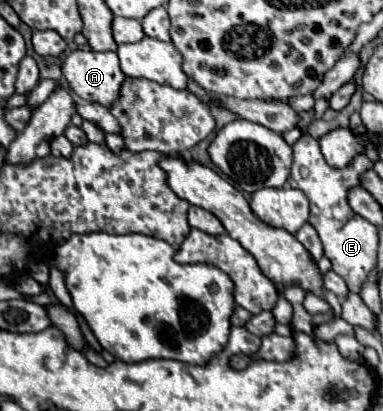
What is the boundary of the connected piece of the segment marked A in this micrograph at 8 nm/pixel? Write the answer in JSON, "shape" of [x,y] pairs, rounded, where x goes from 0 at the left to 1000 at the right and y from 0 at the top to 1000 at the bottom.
{"shape":[[[201,117],[180,131],[180,141],[164,146],[159,175],[191,229],[201,229],[227,248],[253,248],[269,258],[290,258],[305,243],[311,214],[326,195],[326,180],[316,175],[316,161],[311,161],[305,127],[243,127],[243,122]]]}

